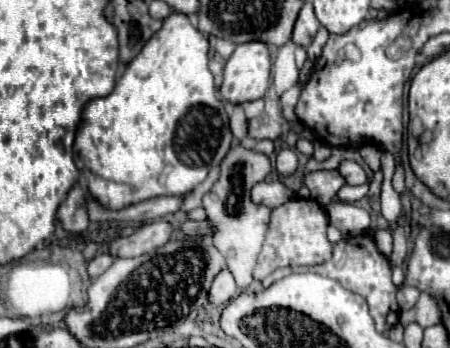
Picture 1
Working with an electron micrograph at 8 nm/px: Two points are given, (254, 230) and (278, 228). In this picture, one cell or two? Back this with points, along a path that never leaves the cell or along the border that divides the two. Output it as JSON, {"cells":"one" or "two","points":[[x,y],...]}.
{"cells":"two","points":[[255,283],[253,281],[253,271],[257,266],[257,259],[259,253],[261,252],[264,238],[266,237],[267,225],[270,221],[271,209]]}

